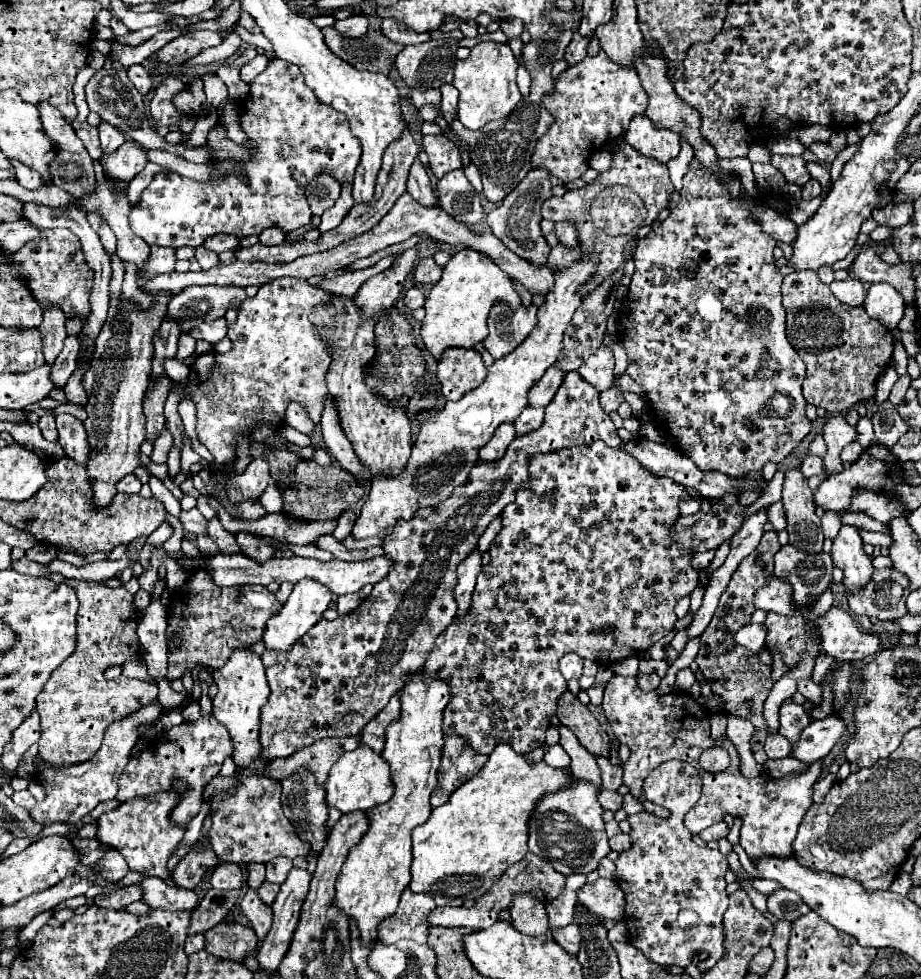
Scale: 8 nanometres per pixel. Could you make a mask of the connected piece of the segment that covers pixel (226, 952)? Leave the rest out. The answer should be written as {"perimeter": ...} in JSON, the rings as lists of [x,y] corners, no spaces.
{"perimeter":[[[240,924],[222,926],[220,932],[218,926],[214,926],[204,934],[204,940],[206,940],[206,948],[204,948],[206,952],[236,962],[242,962],[248,954],[256,952],[258,946],[258,938],[254,930]]]}

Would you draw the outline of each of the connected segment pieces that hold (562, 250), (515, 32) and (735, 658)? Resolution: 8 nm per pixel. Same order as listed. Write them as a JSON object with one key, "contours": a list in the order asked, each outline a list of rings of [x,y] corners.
{"contours":[[[[556,244],[548,256],[548,266],[552,268],[552,272],[558,268],[566,268],[566,264],[574,264],[574,260],[578,260],[580,254],[582,254],[582,250],[578,244],[574,248],[566,248],[562,244]]],[[[509,18],[501,21],[500,28],[505,33],[507,38],[519,38],[524,30],[522,20],[519,18]]],[[[764,532],[758,548],[748,554],[742,564],[738,566],[738,570],[732,574],[732,580],[726,588],[726,592],[722,594],[722,600],[706,628],[706,632],[702,632],[700,636],[700,652],[696,656],[696,664],[704,676],[704,680],[710,684],[712,694],[718,696],[724,702],[724,712],[738,716],[738,718],[746,718],[754,724],[756,732],[752,734],[752,752],[762,750],[764,742],[766,742],[766,720],[762,720],[762,706],[764,700],[768,698],[768,692],[772,688],[772,678],[770,672],[772,668],[768,664],[764,664],[760,660],[758,654],[738,646],[734,642],[734,634],[750,624],[752,612],[756,610],[754,606],[754,594],[758,588],[768,584],[768,578],[772,574],[774,568],[774,554],[780,550],[780,542],[778,542],[778,534],[772,532]]]]}

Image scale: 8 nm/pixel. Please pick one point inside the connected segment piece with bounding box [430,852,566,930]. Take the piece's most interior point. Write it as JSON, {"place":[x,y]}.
{"place":[532,875]}

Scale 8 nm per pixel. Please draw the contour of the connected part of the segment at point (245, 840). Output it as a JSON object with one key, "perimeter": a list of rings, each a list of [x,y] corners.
{"perimeter":[[[214,776],[204,786],[202,798],[210,802],[212,828],[210,846],[220,862],[270,862],[276,856],[296,858],[306,856],[310,846],[298,838],[292,824],[288,824],[280,806],[280,782],[266,776],[246,776],[240,782],[224,776]]]}

